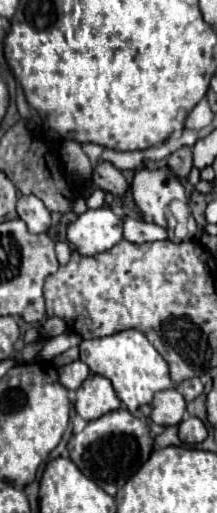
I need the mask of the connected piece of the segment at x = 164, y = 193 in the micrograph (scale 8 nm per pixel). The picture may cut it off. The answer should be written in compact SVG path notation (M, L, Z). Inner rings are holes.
M160 166L160 168L136 170L130 190L142 214L148 220L164 226L168 230L170 240L178 242L174 238L174 226L172 222L168 222L168 204L174 198L186 198L186 190L180 178L172 172L172 168Z

